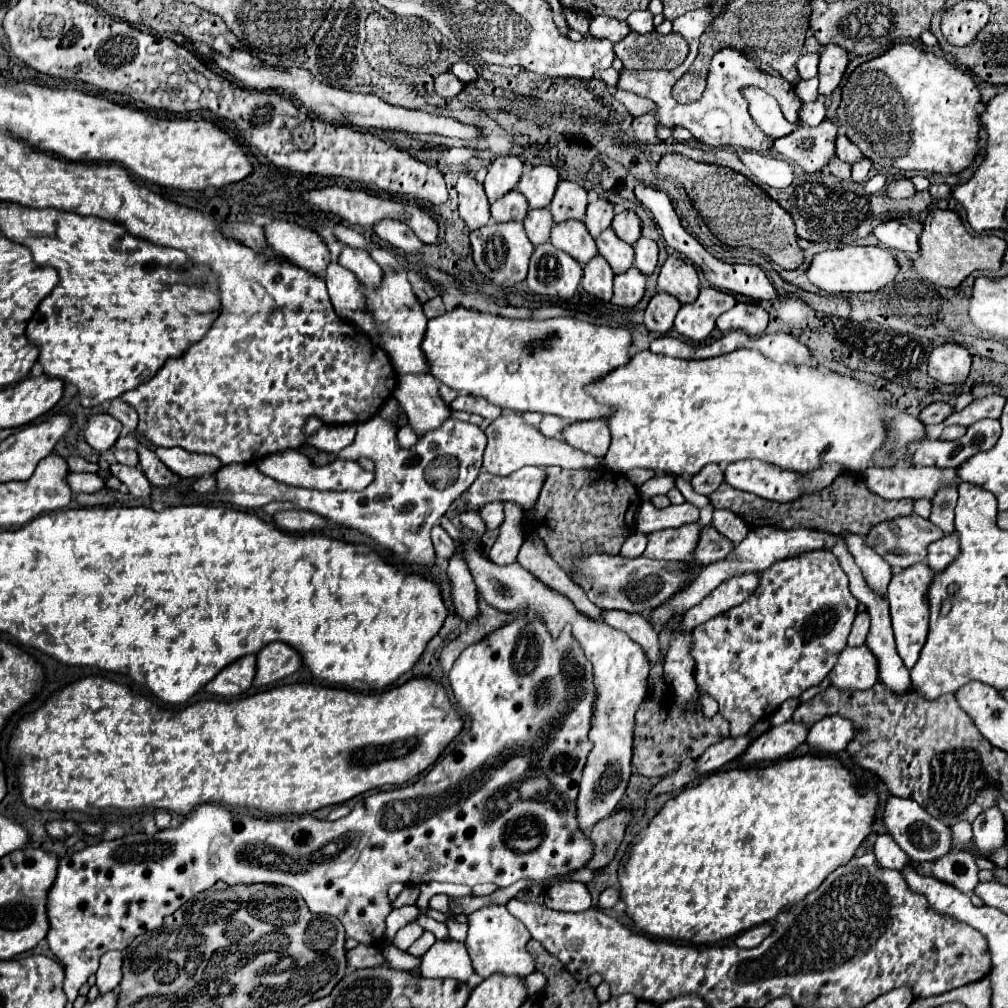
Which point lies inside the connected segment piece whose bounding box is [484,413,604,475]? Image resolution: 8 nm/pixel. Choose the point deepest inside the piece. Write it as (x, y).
(512, 443)

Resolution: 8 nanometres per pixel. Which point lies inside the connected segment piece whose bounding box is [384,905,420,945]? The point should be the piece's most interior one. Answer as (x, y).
(398, 918)

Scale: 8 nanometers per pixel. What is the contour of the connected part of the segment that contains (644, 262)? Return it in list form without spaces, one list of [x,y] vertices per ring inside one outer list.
[[[640,237],[634,245],[636,251],[636,267],[644,273],[644,275],[652,275],[652,271],[656,269],[658,263],[658,245],[656,241],[648,239],[648,237]]]

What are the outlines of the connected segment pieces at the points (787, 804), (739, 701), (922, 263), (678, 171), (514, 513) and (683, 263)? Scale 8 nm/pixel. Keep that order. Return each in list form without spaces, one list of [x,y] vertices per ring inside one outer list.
[[[808,753],[796,759],[780,759],[768,765],[754,765],[752,769],[742,767],[742,769],[712,773],[700,785],[688,787],[678,797],[670,799],[664,805],[664,809],[650,821],[650,825],[636,835],[630,859],[626,861],[620,875],[622,901],[628,905],[626,913],[632,917],[632,921],[642,933],[656,939],[680,941],[680,943],[692,943],[692,945],[712,945],[712,943],[730,939],[750,927],[772,921],[784,907],[796,901],[802,901],[808,893],[816,891],[822,885],[822,881],[828,877],[828,873],[846,865],[854,857],[862,841],[872,833],[876,811],[878,811],[878,793],[874,791],[874,787],[866,787],[866,795],[860,793],[854,773],[848,771],[838,759],[832,759],[832,757],[818,757]]]
[[[810,551],[810,553],[804,553],[800,557],[794,557],[794,559],[788,559],[788,561],[778,561],[776,565],[768,567],[764,573],[760,573],[760,585],[756,587],[756,591],[748,597],[748,601],[744,601],[742,605],[736,605],[716,617],[712,617],[710,621],[698,625],[694,629],[694,647],[692,647],[692,657],[694,661],[698,663],[698,677],[696,677],[696,683],[708,693],[712,695],[718,705],[720,705],[720,713],[728,719],[730,723],[730,735],[732,737],[740,737],[740,735],[746,735],[754,723],[770,717],[786,699],[790,697],[800,697],[802,691],[806,691],[808,687],[812,685],[820,685],[822,679],[832,671],[832,667],[836,665],[838,661],[838,655],[840,651],[846,647],[846,637],[850,633],[850,627],[852,627],[852,621],[856,617],[856,607],[858,607],[858,601],[852,597],[850,589],[848,589],[848,577],[846,573],[840,569],[840,563],[836,559],[836,555],[832,551]]]
[[[936,209],[932,211],[926,221],[924,221],[924,231],[920,235],[920,257],[914,259],[914,271],[918,271],[922,277],[926,277],[928,281],[942,285],[942,287],[960,287],[960,283],[972,273],[972,271],[980,271],[980,269],[988,269],[988,271],[998,271],[1002,265],[1002,257],[1006,253],[1006,241],[994,235],[970,235],[964,227],[964,223],[960,221],[960,217],[954,211],[944,211],[944,209]]]
[[[664,155],[658,163],[658,173],[684,185],[692,205],[702,215],[712,235],[716,235],[722,243],[730,247],[752,247],[788,271],[802,265],[804,251],[798,247],[792,215],[784,211],[774,199],[770,199],[770,195],[760,185],[752,183],[742,173],[736,173],[728,167],[696,163],[682,155]]]
[[[506,501],[504,503],[504,525],[500,527],[500,535],[494,543],[494,547],[486,553],[486,557],[496,563],[496,565],[510,565],[516,561],[516,555],[520,551],[520,545],[524,541],[524,531],[520,527],[520,519],[522,519],[522,511],[516,503]]]
[[[670,255],[658,275],[658,289],[674,295],[680,303],[692,303],[698,297],[698,271],[686,259]]]

